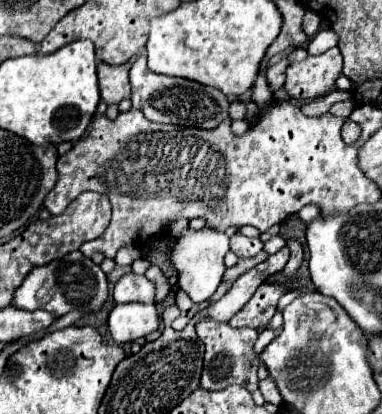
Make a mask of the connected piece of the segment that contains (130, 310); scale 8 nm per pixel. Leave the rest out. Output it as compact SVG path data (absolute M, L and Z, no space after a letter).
M153 303L115 305L113 311L109 313L109 331L115 343L135 341L157 329L159 329L159 313Z

